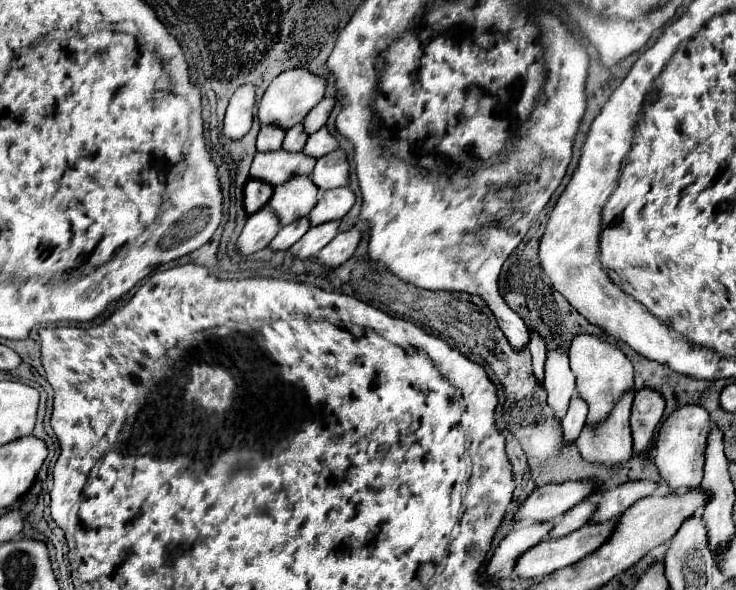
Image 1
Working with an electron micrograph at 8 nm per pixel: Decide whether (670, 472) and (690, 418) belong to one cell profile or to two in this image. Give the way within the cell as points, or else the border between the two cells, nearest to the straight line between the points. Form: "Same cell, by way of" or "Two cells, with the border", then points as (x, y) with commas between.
Same cell, by way of (682, 433)

